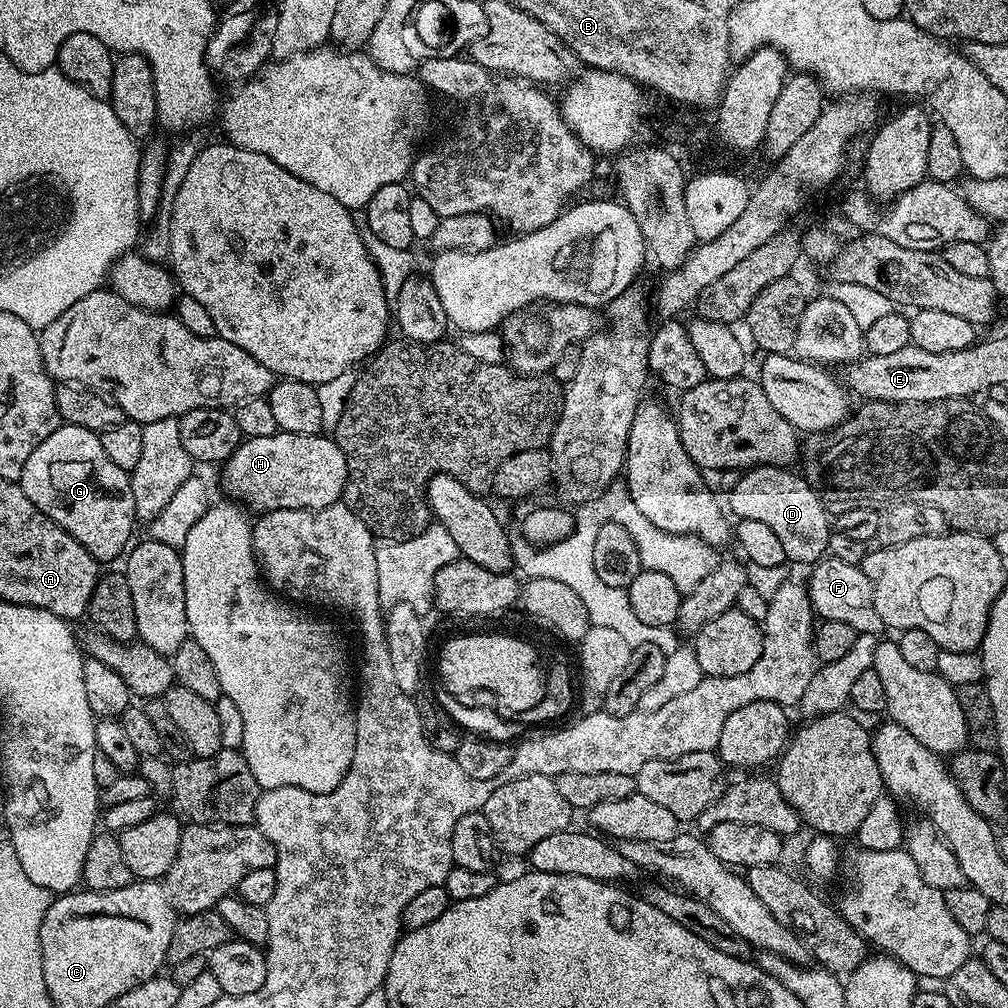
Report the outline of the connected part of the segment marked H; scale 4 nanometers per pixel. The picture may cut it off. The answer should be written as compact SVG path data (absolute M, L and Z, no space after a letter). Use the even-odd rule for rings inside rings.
M277 430L270 438L244 438L223 461L220 484L229 501L256 514L274 510L315 510L337 503L348 481L346 458L328 434L307 436Z

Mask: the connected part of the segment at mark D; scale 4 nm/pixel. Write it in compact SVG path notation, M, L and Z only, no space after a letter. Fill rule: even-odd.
M757 466L749 468L740 481L727 493L726 504L737 521L753 520L763 522L774 530L786 550L786 561L793 565L811 566L825 559L828 540L834 528L830 523L830 513L824 507L821 494L807 483L799 471L788 472L784 466ZM796 563L796 564L795 564Z

